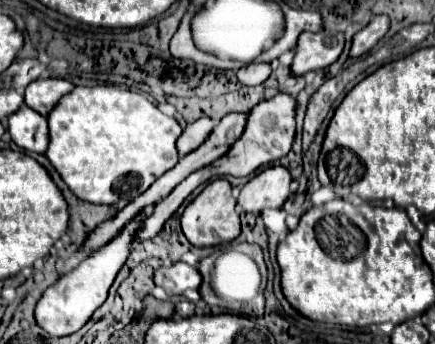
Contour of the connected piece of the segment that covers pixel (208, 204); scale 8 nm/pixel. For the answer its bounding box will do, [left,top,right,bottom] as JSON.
[181,178,241,248]

